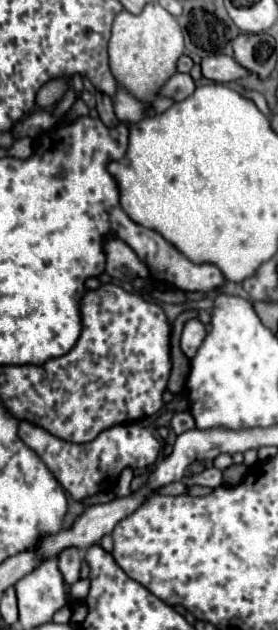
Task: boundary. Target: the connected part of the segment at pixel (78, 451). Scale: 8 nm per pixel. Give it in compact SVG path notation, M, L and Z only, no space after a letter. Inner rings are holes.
M21 421L19 437L25 445L29 445L33 451L37 451L41 455L43 463L53 471L55 479L75 501L81 501L99 491L111 489L117 483L123 469L127 469L127 467L131 467L133 471L145 469L145 467L153 465L159 455L157 439L145 427L141 427L137 423L111 427L109 431L103 431L97 439L77 445L77 443L69 443L65 439L51 435L49 431L45 431L39 425Z

